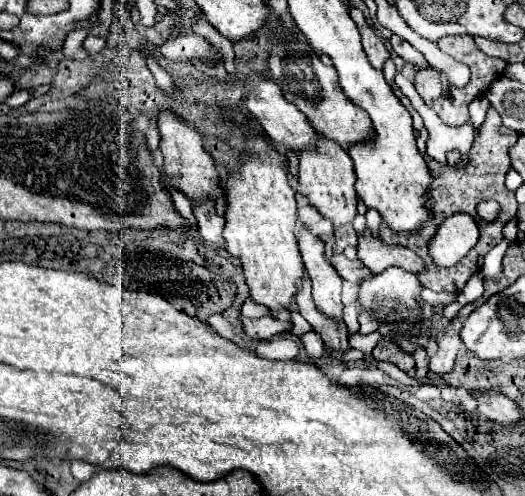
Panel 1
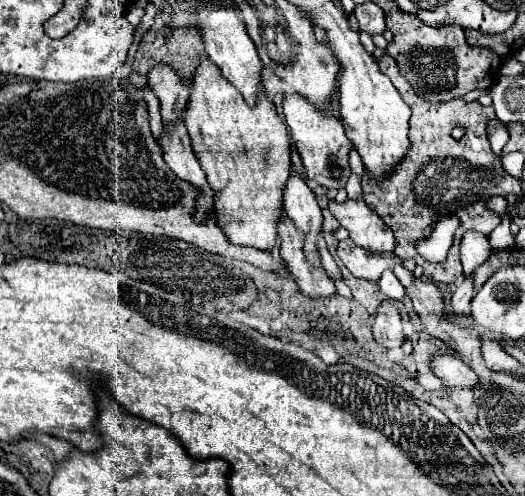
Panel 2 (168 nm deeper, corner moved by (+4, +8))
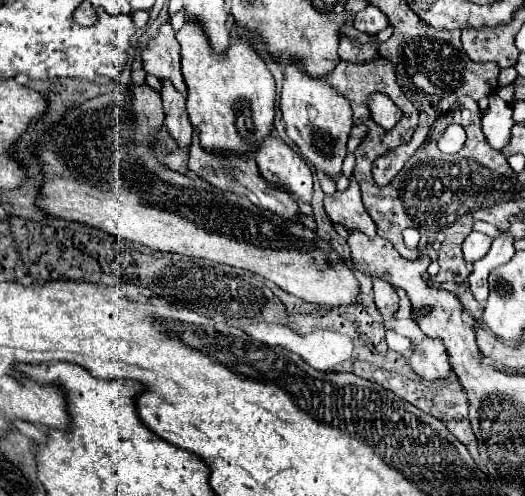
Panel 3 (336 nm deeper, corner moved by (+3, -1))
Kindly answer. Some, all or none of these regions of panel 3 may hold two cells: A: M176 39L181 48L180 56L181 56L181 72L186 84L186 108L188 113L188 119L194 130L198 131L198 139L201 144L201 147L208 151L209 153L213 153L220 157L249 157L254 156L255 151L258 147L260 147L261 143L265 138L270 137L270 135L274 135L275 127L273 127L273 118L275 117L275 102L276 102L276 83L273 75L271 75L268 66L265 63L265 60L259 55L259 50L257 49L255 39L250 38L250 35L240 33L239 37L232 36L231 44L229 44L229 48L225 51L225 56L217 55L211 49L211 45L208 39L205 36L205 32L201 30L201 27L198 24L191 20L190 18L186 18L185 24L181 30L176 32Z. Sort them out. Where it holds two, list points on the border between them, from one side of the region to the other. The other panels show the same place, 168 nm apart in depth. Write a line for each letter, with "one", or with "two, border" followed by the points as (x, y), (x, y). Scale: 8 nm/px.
A: one

